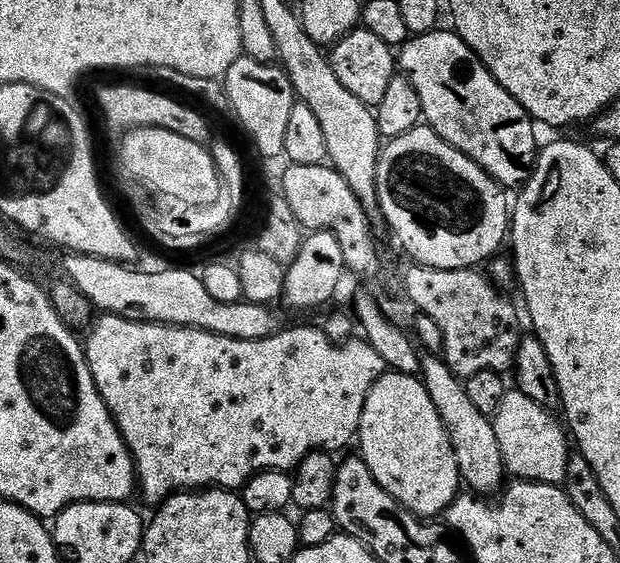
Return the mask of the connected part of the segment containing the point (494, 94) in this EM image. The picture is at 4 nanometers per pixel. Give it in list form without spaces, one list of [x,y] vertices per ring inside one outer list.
[[[434,30],[426,36],[412,37],[399,48],[399,68],[419,98],[424,123],[433,129],[436,136],[473,160],[490,179],[497,181],[502,189],[520,189],[529,179],[529,173],[533,171],[533,166],[537,162],[539,143],[537,144],[536,130],[538,129],[523,108],[481,65],[480,60],[462,42],[456,31],[441,31]]]

